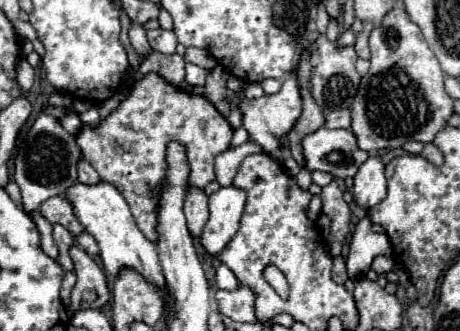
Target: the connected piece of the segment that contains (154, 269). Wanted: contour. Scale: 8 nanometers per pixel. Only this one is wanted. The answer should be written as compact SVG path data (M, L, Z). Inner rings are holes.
M75 181L71 187L67 187L67 191L63 195L71 203L73 215L77 217L77 221L85 227L87 233L91 233L95 237L95 241L99 245L99 255L101 255L103 267L109 275L115 277L119 273L119 269L131 267L131 269L139 271L149 283L157 285L159 289L165 289L165 277L161 271L157 247L139 231L139 227L129 211L127 201L111 183L99 181L95 185L87 185L87 183Z

